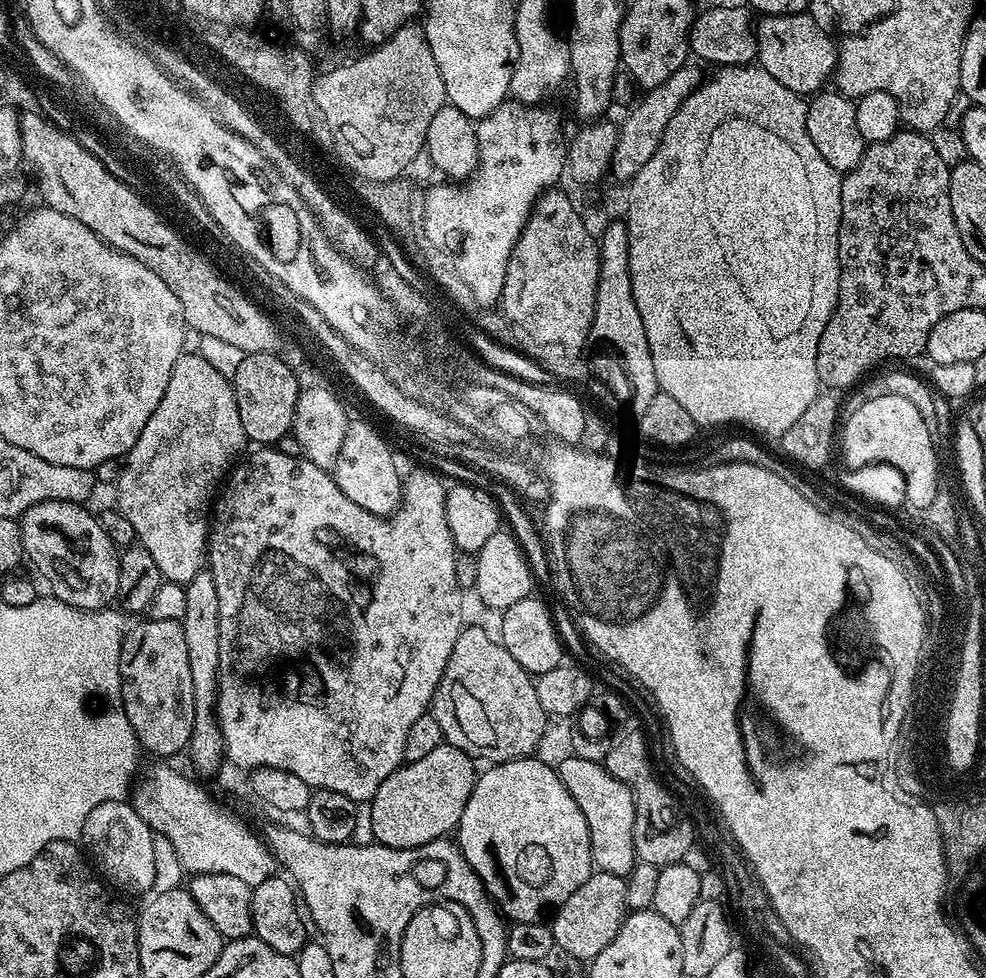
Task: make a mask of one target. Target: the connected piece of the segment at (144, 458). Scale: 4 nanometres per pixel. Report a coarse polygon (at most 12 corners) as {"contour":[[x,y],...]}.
{"contour":[[195,351],[123,457],[139,543],[205,567],[214,493],[245,451],[231,379]]}

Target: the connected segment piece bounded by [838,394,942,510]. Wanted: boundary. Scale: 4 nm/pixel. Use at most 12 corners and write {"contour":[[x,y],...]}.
{"contour":[[876,394],[838,440],[852,470],[897,467],[907,503],[942,485],[932,433],[906,398]]}

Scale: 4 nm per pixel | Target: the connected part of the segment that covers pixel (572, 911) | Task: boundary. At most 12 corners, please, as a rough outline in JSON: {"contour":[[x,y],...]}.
{"contour":[[599,870],[555,909],[557,949],[592,961],[629,911],[625,877]]}

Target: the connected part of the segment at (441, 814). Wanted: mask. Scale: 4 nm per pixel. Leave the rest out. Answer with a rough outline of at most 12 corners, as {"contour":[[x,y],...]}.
{"contour":[[447,742],[401,764],[367,805],[373,841],[455,833],[477,761]]}

